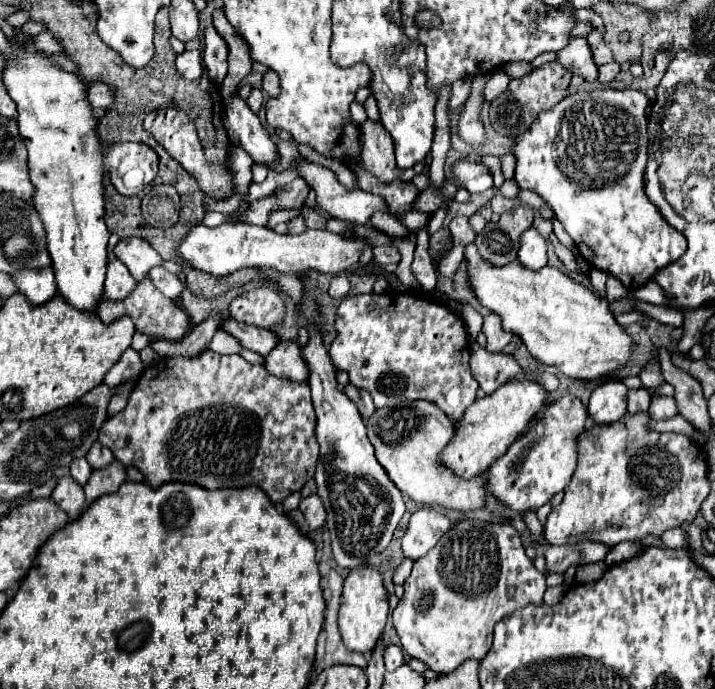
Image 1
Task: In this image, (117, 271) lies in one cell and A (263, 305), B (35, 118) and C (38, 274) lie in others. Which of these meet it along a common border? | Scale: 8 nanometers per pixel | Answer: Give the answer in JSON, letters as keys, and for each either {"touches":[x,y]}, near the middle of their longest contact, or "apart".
{"A":"apart","B":{"touches":[104,277]},"C":"apart"}

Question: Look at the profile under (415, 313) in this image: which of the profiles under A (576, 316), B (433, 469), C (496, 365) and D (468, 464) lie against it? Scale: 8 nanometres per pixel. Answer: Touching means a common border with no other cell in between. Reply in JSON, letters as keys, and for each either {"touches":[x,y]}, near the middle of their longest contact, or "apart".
{"A":"apart","B":{"touches":[422,399]},"C":{"touches":[470,368]},"D":{"touches":[466,410]}}

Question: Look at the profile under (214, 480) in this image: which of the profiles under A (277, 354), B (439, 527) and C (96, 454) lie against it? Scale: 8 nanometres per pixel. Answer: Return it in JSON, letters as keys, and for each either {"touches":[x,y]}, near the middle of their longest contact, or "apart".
{"A":{"touches":[281,377]},"B":"apart","C":{"touches":[108,449]}}

